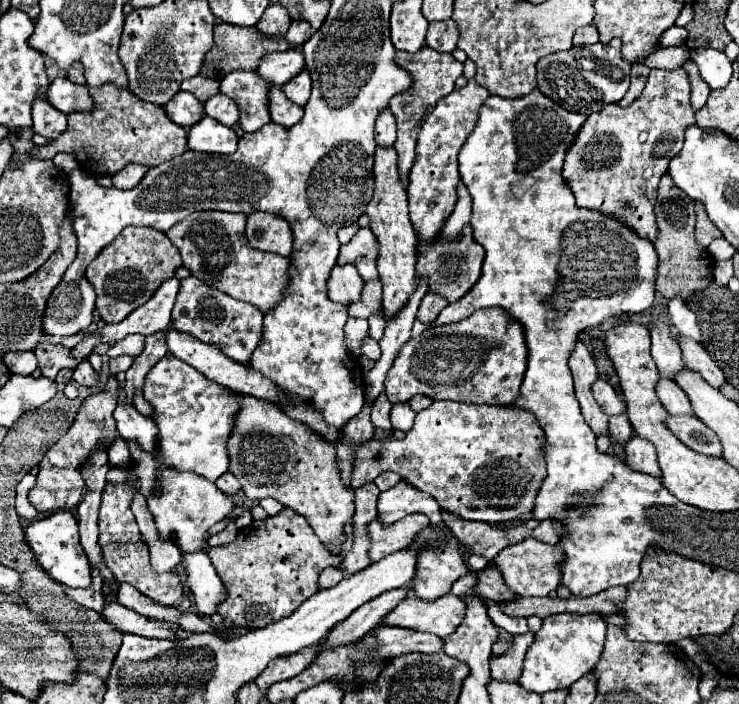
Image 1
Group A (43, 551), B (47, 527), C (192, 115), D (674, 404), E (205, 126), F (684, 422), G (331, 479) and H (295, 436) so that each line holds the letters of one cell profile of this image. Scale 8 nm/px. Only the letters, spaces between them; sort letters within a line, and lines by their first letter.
A B
C
D
E
F
G H

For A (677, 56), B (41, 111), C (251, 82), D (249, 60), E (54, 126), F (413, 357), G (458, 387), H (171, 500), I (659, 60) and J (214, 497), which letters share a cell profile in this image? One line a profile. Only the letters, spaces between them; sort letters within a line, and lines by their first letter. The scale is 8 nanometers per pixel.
A I
B E
C
D
F G
H J

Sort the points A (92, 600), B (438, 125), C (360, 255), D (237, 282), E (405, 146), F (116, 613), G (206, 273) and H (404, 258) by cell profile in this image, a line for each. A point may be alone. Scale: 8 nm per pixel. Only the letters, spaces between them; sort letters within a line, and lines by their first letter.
A
B
C
D G
E
F
H

